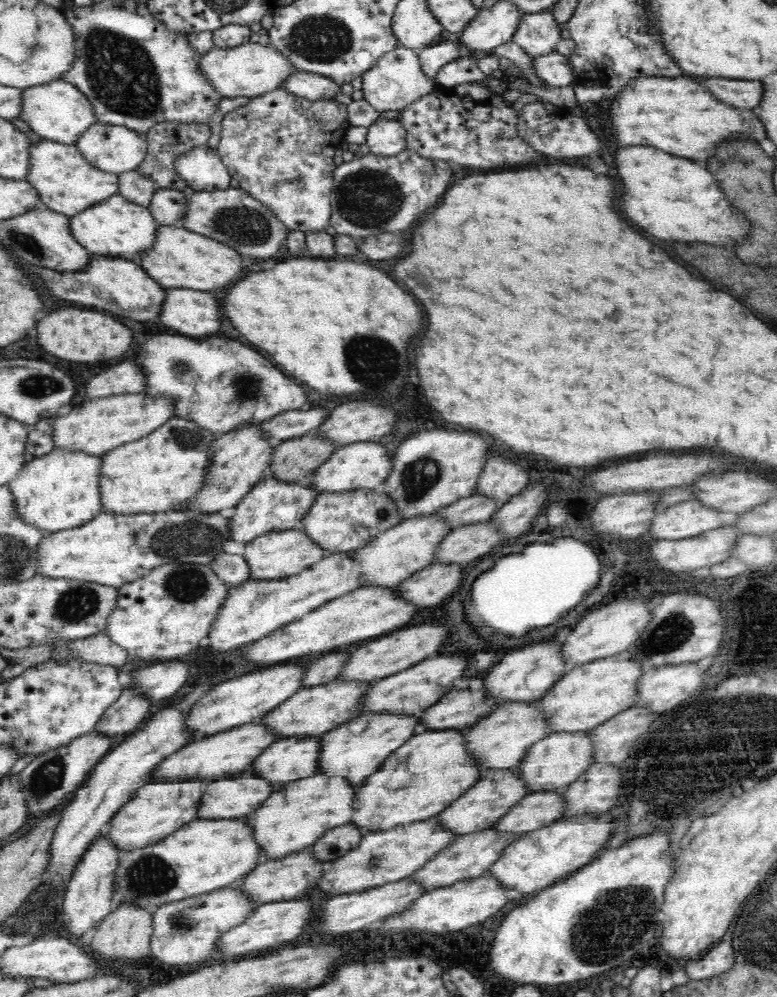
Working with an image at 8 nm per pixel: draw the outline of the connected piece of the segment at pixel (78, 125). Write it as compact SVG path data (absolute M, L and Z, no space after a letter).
M63 79L25 88L23 97L21 119L45 140L76 145L84 132L100 123L90 99L75 84Z

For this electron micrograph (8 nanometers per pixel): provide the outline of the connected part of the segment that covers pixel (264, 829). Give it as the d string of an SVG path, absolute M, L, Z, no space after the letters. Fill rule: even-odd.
M312 776L286 784L286 790L274 792L258 810L247 814L246 824L252 830L252 838L258 844L258 853L265 860L282 860L290 854L308 849L316 838L322 838L330 828L342 826L352 816L352 790L342 782L342 778Z

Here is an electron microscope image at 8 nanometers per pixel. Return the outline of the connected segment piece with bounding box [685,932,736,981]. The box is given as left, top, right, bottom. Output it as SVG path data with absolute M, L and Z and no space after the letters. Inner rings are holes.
M728 932L720 942L717 942L700 959L690 961L685 966L685 972L691 981L712 980L714 976L722 976L732 972L736 966L736 954L734 954L734 942L732 934Z

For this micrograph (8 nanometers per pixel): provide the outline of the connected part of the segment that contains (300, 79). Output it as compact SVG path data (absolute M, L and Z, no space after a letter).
M299 70L286 81L285 88L295 92L308 100L320 100L322 98L333 98L342 92L342 85L326 78L323 74Z

